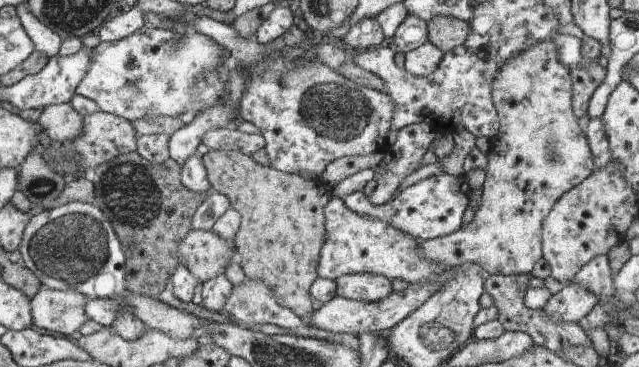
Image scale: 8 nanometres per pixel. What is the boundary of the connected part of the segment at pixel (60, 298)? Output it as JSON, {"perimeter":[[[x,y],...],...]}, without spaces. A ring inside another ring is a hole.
{"perimeter":[[[42,287],[30,300],[34,322],[44,331],[68,337],[89,320],[86,312],[89,298],[78,290]]]}

